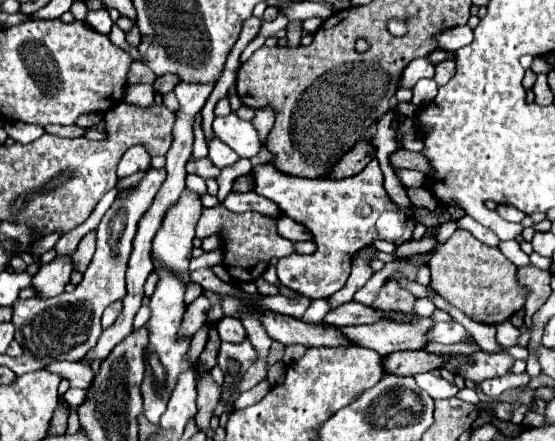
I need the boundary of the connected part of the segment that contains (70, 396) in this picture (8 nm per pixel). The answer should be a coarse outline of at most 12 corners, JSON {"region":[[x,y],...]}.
{"region":[[69,388],[63,398],[71,414],[84,401],[86,391]]}

